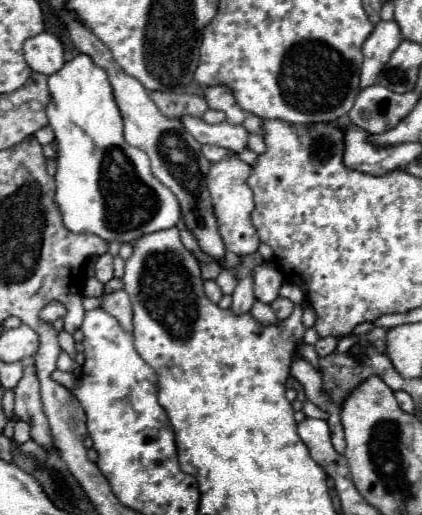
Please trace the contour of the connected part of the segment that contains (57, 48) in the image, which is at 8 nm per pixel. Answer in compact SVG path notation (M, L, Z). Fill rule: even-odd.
M42 32L24 42L24 58L34 72L50 76L64 66L64 48L54 34Z

